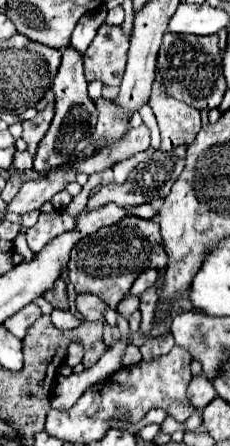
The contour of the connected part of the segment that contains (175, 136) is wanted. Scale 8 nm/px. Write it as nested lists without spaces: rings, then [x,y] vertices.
[[[159,75],[155,79],[149,105],[161,129],[161,151],[175,151],[175,147],[191,145],[195,141],[195,135],[201,129],[199,111],[177,99],[171,99],[161,87]]]

